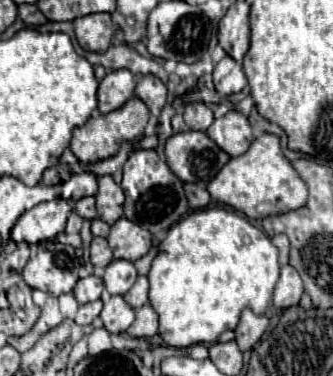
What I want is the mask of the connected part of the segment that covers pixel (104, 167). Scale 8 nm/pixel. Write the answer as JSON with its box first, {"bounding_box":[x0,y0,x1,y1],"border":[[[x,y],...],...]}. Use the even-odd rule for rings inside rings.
{"bounding_box":[90,142,136,184],"border":[[[136,142],[122,144],[122,146],[120,146],[120,152],[118,152],[116,156],[110,156],[108,160],[100,160],[100,162],[96,162],[94,166],[90,166],[90,172],[98,174],[98,176],[108,174],[108,176],[112,176],[112,178],[120,184],[120,180],[122,180],[122,166],[124,166],[126,158],[128,158],[134,150],[136,150]]]}

